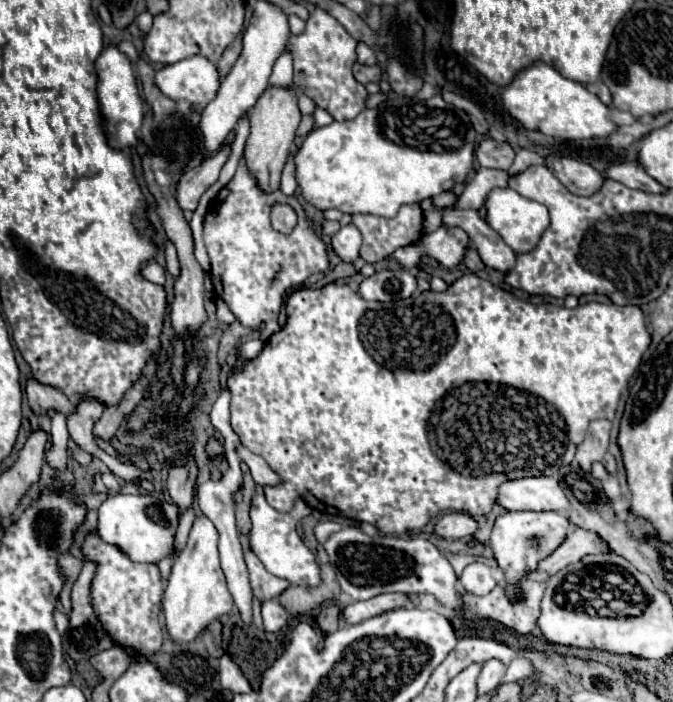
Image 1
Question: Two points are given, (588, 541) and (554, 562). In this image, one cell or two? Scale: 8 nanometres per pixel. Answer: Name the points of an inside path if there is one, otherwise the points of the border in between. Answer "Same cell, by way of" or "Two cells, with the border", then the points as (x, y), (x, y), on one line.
Same cell, by way of (570, 551)

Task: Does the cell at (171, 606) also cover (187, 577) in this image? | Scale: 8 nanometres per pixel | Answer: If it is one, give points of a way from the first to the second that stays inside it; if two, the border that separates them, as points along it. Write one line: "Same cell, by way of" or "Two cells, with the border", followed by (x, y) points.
Same cell, by way of (181, 589)

